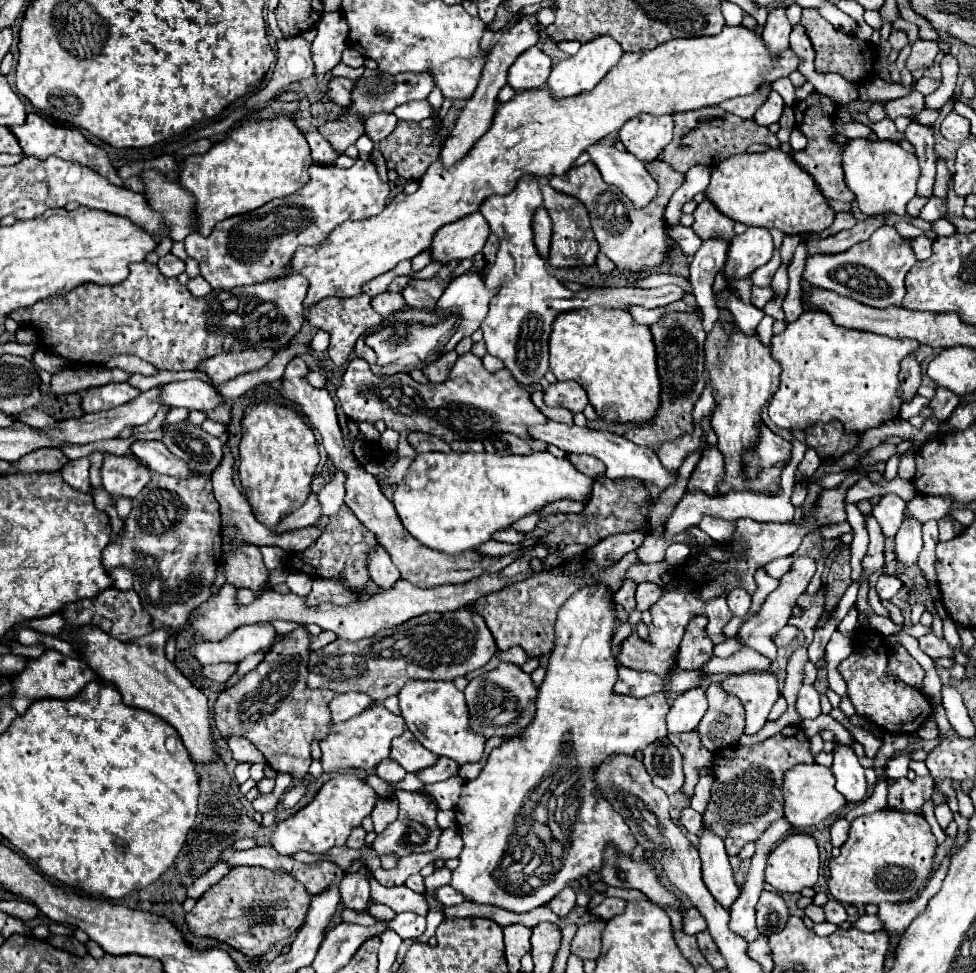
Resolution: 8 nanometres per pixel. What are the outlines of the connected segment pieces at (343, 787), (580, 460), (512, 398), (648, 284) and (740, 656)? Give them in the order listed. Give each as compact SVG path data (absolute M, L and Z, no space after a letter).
M337 774L321 786L317 796L307 806L273 826L271 846L279 854L295 854L301 850L311 854L325 854L335 846L345 846L351 828L359 826L361 820L371 814L373 806L375 790L367 782L353 774Z
M567 454L567 456L571 460L571 464L579 472L583 472L583 474L587 474L591 478L595 478L595 476L605 472L605 464L601 460L597 460L597 458L593 458L593 456L587 456L587 454Z
M471 352L457 358L449 378L441 384L419 384L405 372L379 376L371 372L371 366L365 360L355 358L343 374L337 398L343 412L353 420L371 424L383 420L387 428L399 434L421 430L445 440L447 444L455 440L485 440L495 432L511 432L533 440L527 428L549 422L549 418L533 404L531 394L511 378L507 368L489 372L481 358Z
M653 274L647 278L636 280L636 283L642 288L656 288L668 284L674 284L681 286L681 288L685 290L685 293L692 294L692 288L687 279L671 274Z
M741 648L729 658L711 658L707 660L699 672L707 676L717 676L717 674L745 674L751 670L767 670L771 666L771 660L763 658L759 652L751 648Z

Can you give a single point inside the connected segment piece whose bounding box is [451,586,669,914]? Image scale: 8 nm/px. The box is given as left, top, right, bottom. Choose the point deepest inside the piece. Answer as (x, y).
(579, 723)

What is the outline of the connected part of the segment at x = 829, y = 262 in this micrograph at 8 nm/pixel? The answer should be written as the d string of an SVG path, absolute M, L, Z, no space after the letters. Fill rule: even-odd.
M883 224L871 234L869 240L859 242L841 254L809 256L803 272L803 280L811 282L817 288L825 288L841 296L849 296L871 308L887 308L891 304L901 306L901 300L905 296L905 284L903 284L905 274L917 262L911 242L913 238L901 236L895 226Z

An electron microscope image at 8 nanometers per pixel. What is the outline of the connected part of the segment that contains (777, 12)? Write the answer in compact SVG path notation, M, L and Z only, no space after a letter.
M783 8L769 10L769 18L763 28L763 40L771 56L781 56L783 50L789 48L789 32L791 32L791 26L785 16L785 10Z

